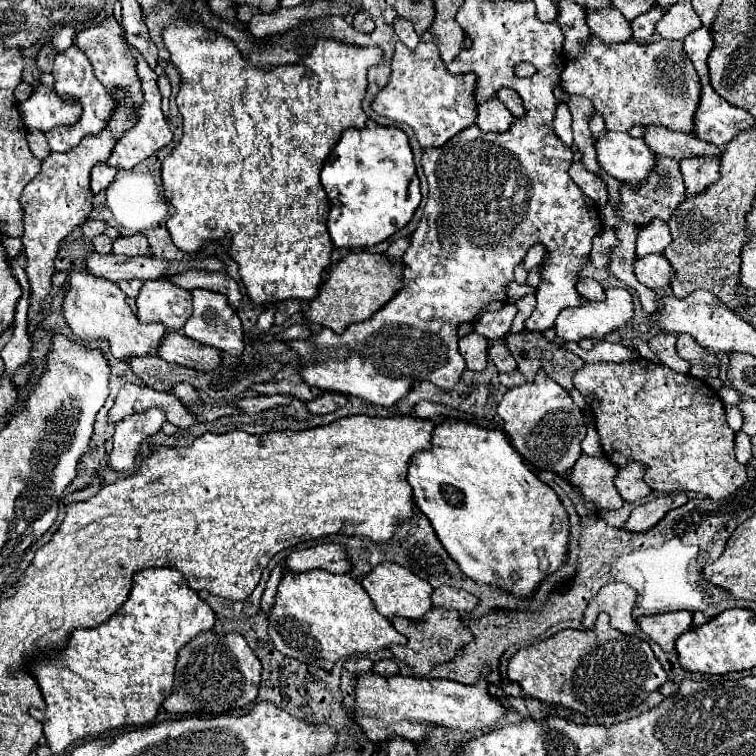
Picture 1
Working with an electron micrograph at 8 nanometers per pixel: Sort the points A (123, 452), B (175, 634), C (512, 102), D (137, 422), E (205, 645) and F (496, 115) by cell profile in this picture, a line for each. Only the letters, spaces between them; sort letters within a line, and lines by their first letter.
A D
B
C
E
F

